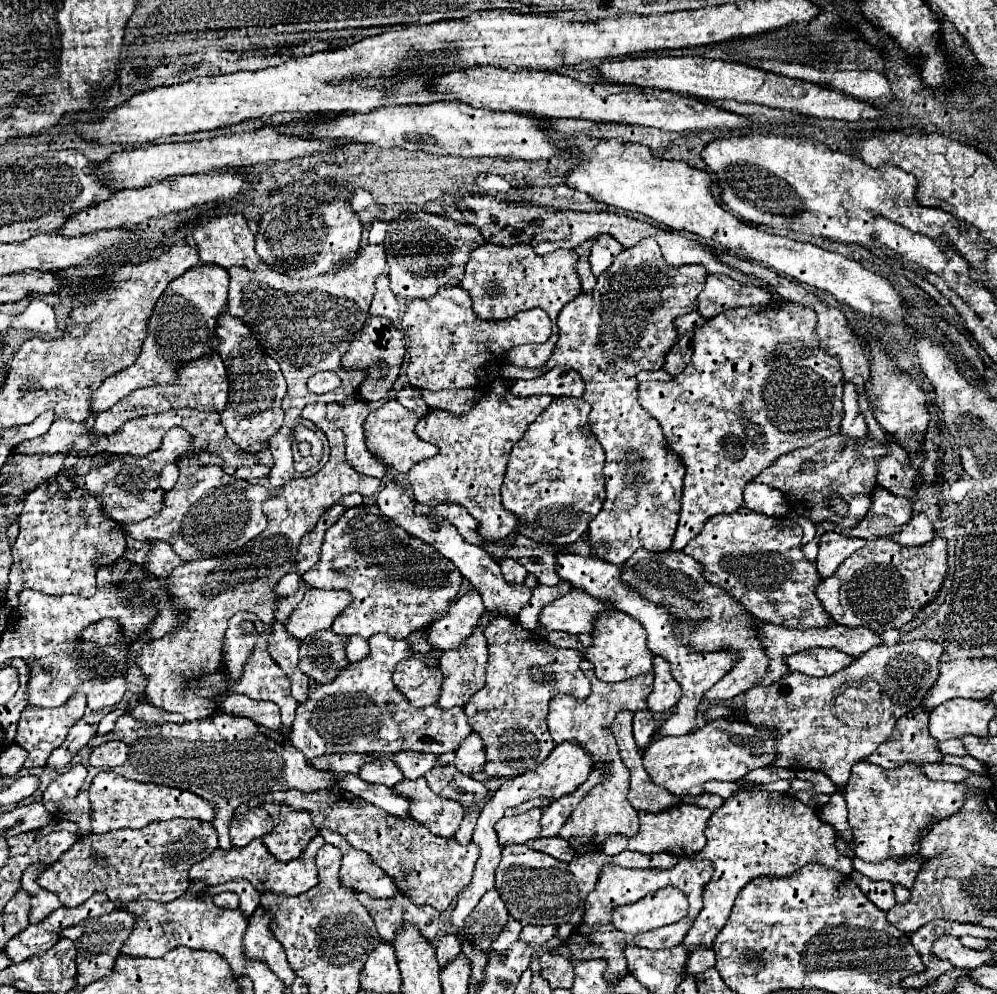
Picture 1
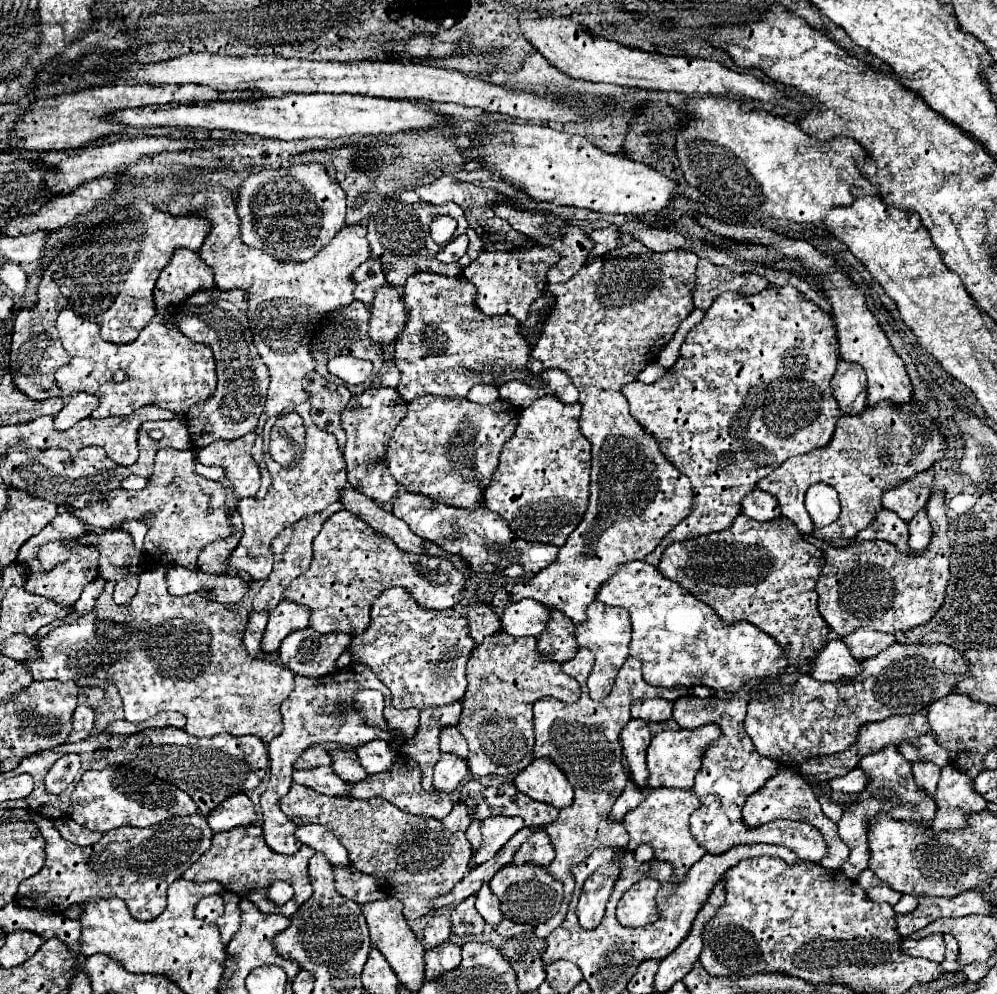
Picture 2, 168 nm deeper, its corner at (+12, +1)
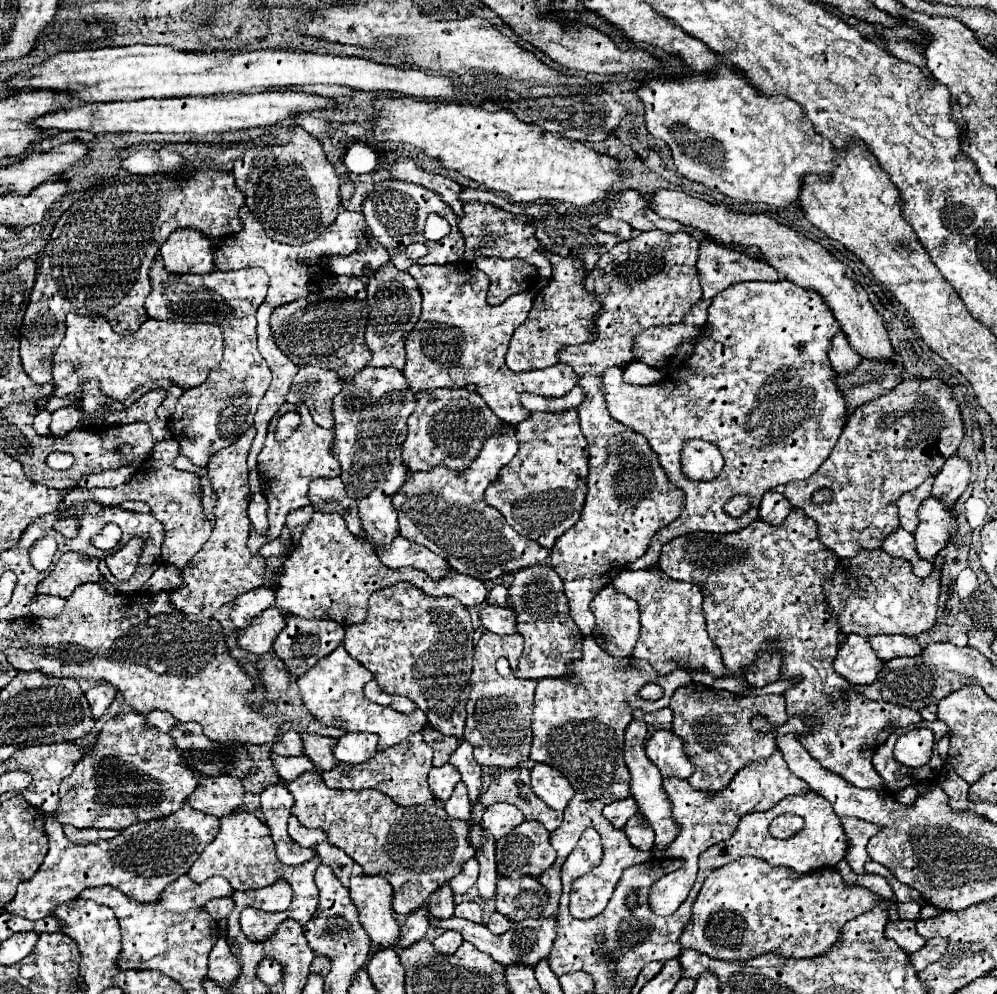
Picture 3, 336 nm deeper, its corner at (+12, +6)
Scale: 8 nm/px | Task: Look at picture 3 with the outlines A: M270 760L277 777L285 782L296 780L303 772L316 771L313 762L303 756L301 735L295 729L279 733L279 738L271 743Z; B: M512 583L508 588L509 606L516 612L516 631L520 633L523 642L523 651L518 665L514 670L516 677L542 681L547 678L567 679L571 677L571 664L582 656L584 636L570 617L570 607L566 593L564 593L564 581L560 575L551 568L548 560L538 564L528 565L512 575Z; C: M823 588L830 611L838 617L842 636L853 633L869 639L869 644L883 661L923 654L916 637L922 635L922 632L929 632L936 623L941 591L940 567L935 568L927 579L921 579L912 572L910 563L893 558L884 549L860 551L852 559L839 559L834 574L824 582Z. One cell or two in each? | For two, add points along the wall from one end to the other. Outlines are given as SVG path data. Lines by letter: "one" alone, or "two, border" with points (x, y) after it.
A: two, border (271, 753), (287, 755), (302, 755)
B: one
C: two, border (915, 637), (902, 634), (877, 634), (871, 635), (868, 638)

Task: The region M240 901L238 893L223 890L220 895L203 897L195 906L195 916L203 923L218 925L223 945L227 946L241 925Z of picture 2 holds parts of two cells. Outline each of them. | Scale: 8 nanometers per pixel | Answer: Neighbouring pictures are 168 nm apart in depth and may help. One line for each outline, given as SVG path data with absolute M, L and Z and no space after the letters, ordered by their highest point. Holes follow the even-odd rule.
M223 890L221 896L224 903L224 912L216 920L216 925L219 927L223 945L227 946L241 925L241 911L239 907L241 896L238 893L227 890Z
M221 894L203 897L195 906L196 918L206 924L216 924L222 912L224 912L224 903Z

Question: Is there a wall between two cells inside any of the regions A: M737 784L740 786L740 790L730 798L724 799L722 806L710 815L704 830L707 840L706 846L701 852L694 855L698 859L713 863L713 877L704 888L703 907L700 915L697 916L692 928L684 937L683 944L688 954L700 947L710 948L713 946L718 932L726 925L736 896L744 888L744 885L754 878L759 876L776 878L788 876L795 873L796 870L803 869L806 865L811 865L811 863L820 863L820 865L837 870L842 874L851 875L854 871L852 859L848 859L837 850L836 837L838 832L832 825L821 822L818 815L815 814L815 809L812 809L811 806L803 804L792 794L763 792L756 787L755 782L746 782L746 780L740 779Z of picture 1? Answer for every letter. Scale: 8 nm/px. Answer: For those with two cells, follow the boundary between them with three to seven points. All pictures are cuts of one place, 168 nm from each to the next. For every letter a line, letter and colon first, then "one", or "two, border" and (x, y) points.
A: one

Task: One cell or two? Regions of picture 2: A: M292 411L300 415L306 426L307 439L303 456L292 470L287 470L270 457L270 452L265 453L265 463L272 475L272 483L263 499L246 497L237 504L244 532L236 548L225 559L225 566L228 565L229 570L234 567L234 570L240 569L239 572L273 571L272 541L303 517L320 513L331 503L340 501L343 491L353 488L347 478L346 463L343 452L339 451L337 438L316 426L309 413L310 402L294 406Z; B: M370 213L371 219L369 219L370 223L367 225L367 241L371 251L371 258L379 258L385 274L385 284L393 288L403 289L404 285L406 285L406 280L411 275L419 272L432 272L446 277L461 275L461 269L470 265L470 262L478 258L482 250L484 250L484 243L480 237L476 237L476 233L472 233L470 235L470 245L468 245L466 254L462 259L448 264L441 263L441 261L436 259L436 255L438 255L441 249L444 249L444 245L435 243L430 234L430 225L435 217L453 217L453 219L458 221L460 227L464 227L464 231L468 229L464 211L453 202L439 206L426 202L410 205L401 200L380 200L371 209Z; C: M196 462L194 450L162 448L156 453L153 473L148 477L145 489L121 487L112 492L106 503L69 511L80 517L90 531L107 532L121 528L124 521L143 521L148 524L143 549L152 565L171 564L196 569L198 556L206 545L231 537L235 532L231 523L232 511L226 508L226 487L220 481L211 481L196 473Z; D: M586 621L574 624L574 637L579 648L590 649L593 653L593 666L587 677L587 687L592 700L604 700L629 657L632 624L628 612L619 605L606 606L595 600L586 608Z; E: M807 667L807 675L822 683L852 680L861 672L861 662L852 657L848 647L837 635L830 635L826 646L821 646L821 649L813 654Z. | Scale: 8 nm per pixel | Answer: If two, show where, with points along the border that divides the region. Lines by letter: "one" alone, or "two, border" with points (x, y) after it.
A: one
B: one
C: one
D: one
E: one

